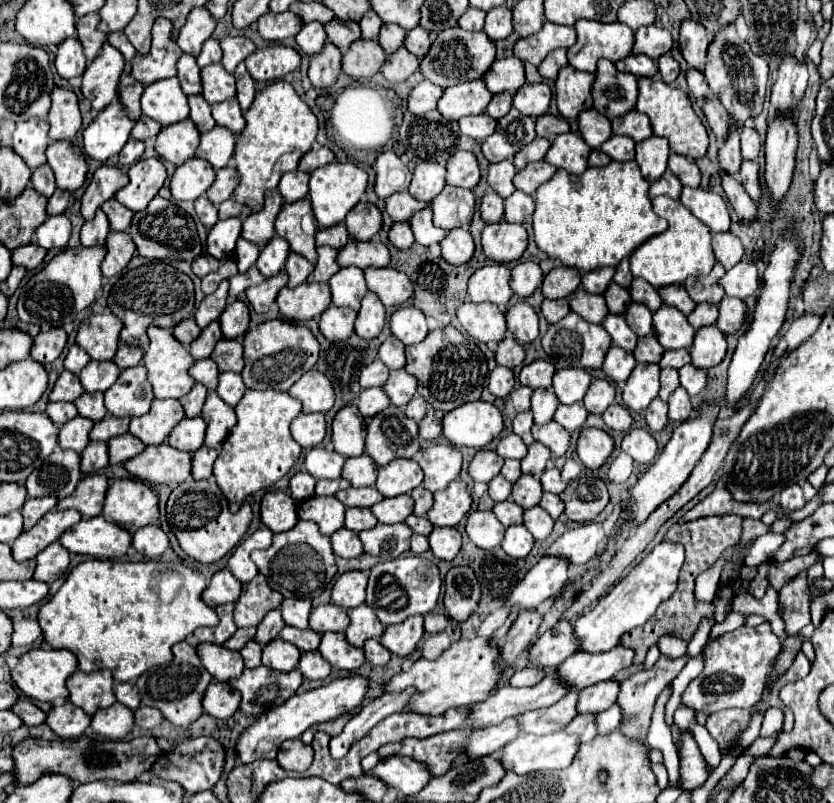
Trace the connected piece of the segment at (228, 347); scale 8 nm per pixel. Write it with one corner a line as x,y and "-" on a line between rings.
221,339
215,345
215,351
211,359
219,365
219,371
233,371
241,373
243,371
243,341
241,339

